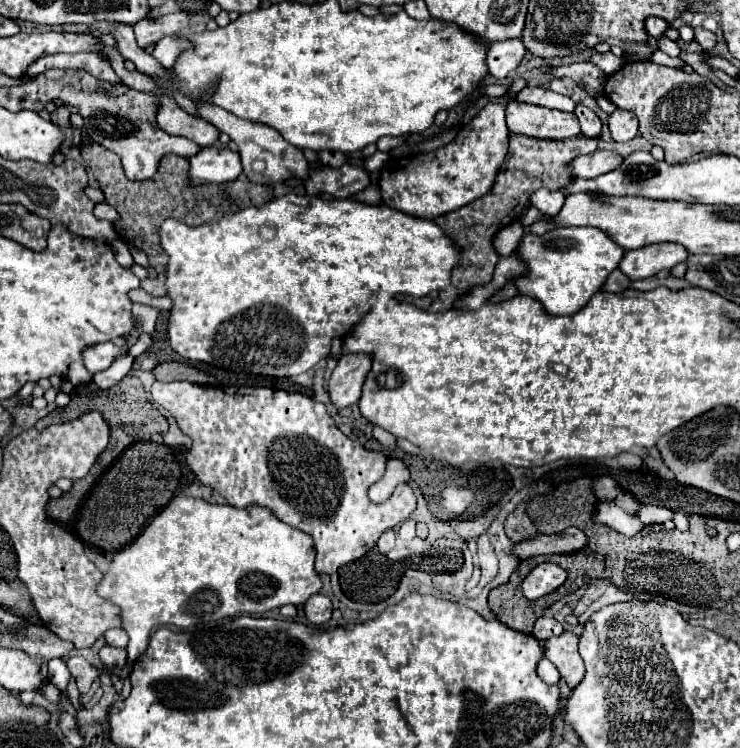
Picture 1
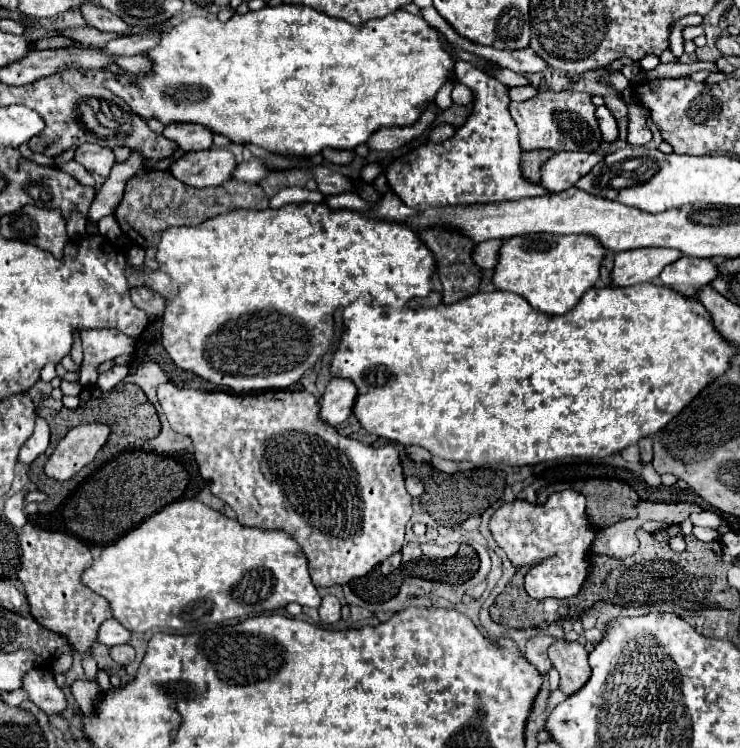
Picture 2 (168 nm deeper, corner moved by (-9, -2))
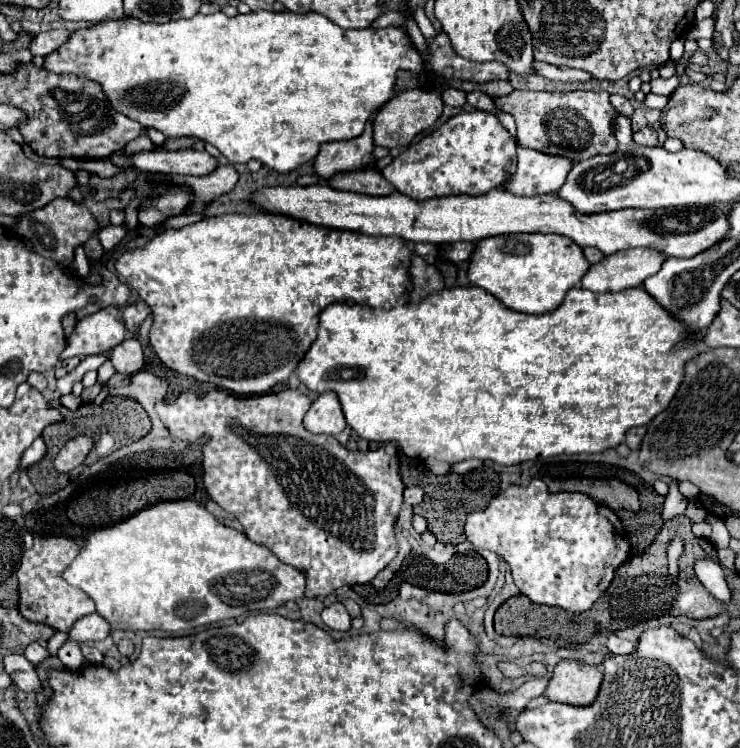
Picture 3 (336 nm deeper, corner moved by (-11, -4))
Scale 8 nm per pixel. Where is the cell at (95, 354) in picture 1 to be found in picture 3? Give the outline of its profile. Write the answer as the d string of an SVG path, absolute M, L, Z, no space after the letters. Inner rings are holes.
M103 308L81 318L67 338L67 348L61 358L107 354L125 338L125 324L117 308Z

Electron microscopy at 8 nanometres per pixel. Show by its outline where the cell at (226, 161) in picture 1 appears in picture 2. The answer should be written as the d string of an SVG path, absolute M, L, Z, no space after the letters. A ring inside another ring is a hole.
M209 148L187 152L183 158L171 164L169 172L191 188L213 188L231 180L235 168L235 156L229 150Z

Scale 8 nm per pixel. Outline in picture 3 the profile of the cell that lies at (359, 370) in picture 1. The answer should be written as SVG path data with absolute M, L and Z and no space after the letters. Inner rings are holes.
M333 392L321 394L303 418L303 426L313 434L341 434L345 430L345 416Z

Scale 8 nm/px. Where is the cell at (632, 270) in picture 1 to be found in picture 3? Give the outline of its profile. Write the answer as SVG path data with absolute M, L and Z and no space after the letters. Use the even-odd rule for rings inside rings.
M631 248L605 256L599 264L591 264L581 280L581 288L591 292L619 292L641 286L645 278L659 272L663 254L651 248Z

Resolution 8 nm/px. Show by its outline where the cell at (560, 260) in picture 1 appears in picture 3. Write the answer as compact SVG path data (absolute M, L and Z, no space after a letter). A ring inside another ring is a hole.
M503 234L475 244L467 278L471 284L487 290L501 304L525 314L545 314L557 308L571 286L579 286L589 262L581 248L559 234Z

